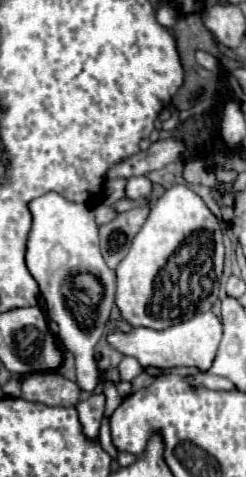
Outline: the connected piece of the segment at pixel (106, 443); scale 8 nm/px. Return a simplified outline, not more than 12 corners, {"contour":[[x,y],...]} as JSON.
{"contour":[[108,418],[100,426],[100,444],[116,460],[118,450],[110,444]]}

